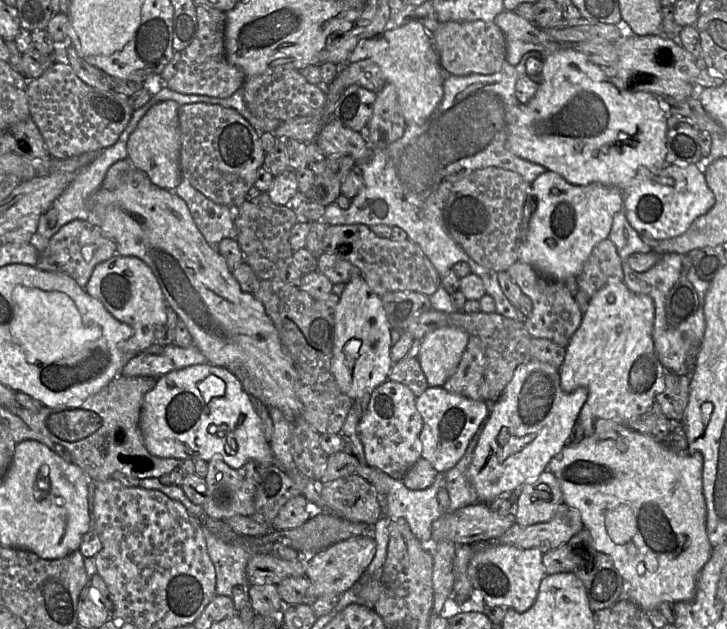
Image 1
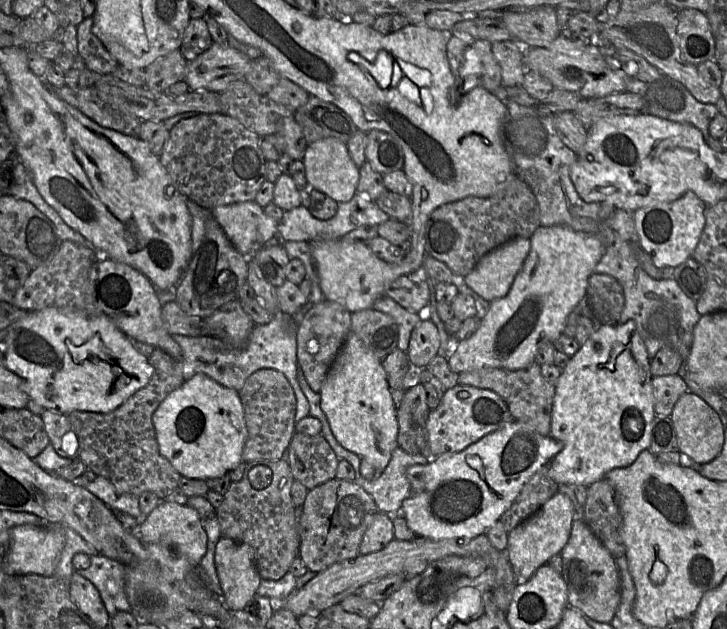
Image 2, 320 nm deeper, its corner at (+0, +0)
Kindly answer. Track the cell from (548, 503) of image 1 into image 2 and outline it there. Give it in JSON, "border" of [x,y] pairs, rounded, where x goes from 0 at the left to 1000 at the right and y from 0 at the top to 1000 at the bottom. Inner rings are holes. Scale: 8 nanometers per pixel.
{"border":[[[766,784],[736,817],[700,846],[697,884],[714,924],[729,921],[759,884],[772,879],[783,859],[788,828],[790,806],[785,793],[777,785]]]}

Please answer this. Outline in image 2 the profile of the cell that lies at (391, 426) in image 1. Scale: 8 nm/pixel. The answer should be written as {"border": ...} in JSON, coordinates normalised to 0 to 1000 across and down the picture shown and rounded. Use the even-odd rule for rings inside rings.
{"border":[[[580,610],[561,615],[554,623],[545,649],[549,712],[563,722],[578,720],[572,693],[575,688],[586,688],[590,655],[587,626]]]}

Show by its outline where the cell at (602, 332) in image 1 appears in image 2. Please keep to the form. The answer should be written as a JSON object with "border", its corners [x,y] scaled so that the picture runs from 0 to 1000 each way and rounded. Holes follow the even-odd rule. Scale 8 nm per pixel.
{"border":[[[872,509],[849,515],[824,515],[812,537],[799,548],[796,558],[784,569],[779,583],[772,590],[763,612],[763,628],[759,645],[759,663],[757,676],[757,693],[776,707],[773,715],[754,738],[754,754],[766,769],[783,769],[810,773],[817,766],[829,763],[832,754],[846,744],[868,739],[878,723],[891,714],[895,701],[897,671],[900,666],[900,631],[897,615],[897,595],[894,571],[884,539],[882,537]]]}

